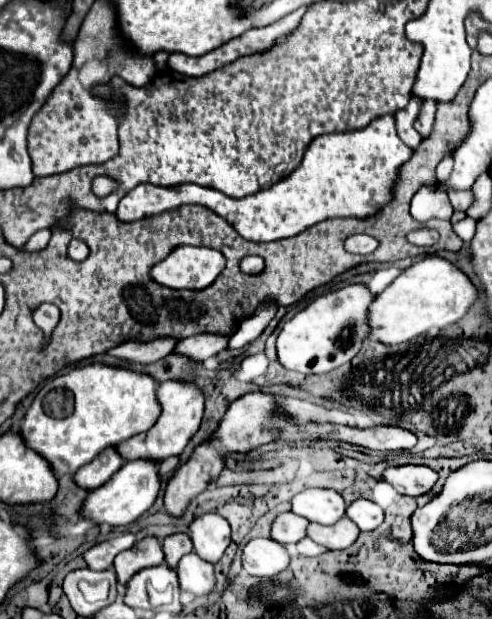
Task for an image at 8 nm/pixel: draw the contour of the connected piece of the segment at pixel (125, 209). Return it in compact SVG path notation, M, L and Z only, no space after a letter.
M394 114L380 116L366 128L314 138L300 166L290 176L252 196L236 200L218 190L200 188L196 184L182 184L176 188L140 184L120 200L116 216L122 222L134 222L184 204L202 204L230 222L230 226L250 242L282 240L296 236L326 218L366 218L376 214L390 202L398 166L410 156L412 148L408 148L396 134Z

